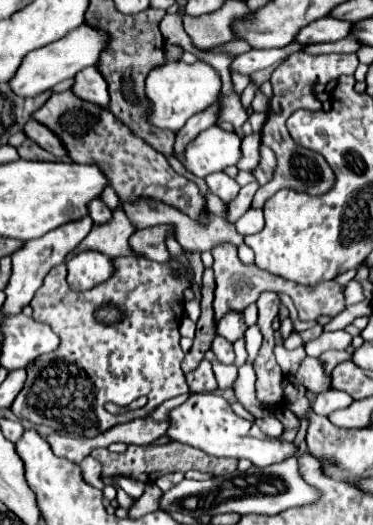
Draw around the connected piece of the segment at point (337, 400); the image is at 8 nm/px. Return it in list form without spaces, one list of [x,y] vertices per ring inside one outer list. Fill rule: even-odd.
[[[335,389],[319,394],[313,404],[313,410],[323,416],[329,413],[348,407],[353,402],[353,398],[344,391]]]

